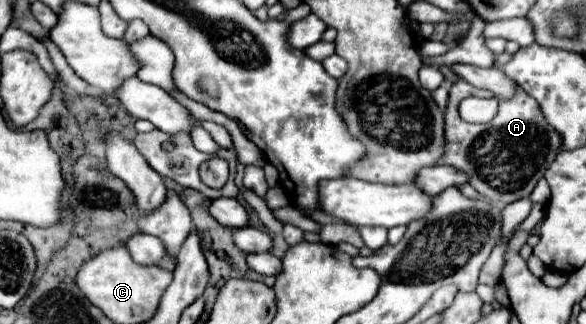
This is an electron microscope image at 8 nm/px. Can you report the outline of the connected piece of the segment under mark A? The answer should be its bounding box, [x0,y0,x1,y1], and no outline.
[443,79,561,205]

